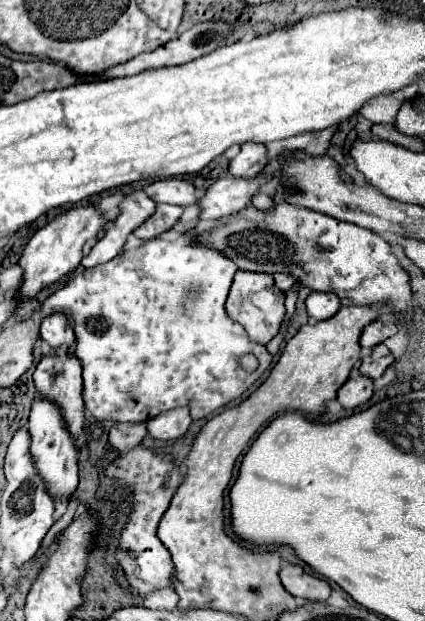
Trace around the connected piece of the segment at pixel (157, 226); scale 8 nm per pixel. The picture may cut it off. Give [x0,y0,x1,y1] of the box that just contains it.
[134,203,182,241]

